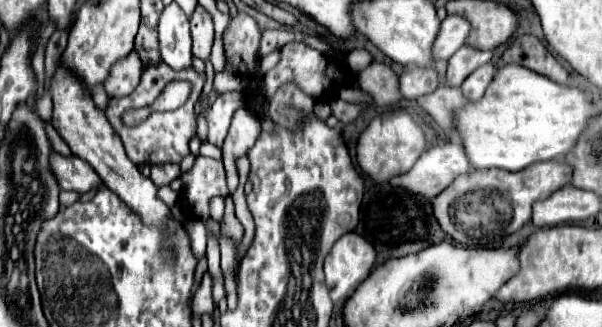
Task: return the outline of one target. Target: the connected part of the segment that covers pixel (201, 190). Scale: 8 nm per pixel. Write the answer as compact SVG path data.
M196 158L192 170L182 174L188 206L196 218L208 218L208 202L214 196L228 194L222 162L214 158Z

